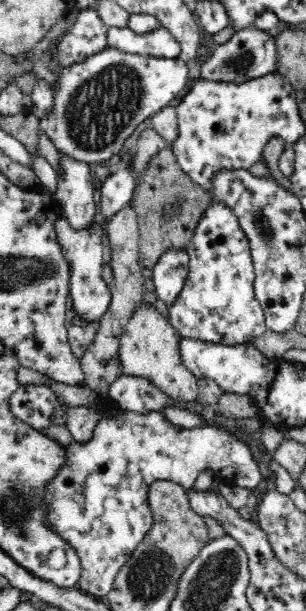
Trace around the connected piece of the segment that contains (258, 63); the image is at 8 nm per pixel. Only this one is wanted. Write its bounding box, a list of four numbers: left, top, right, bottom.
[201,26,276,83]

